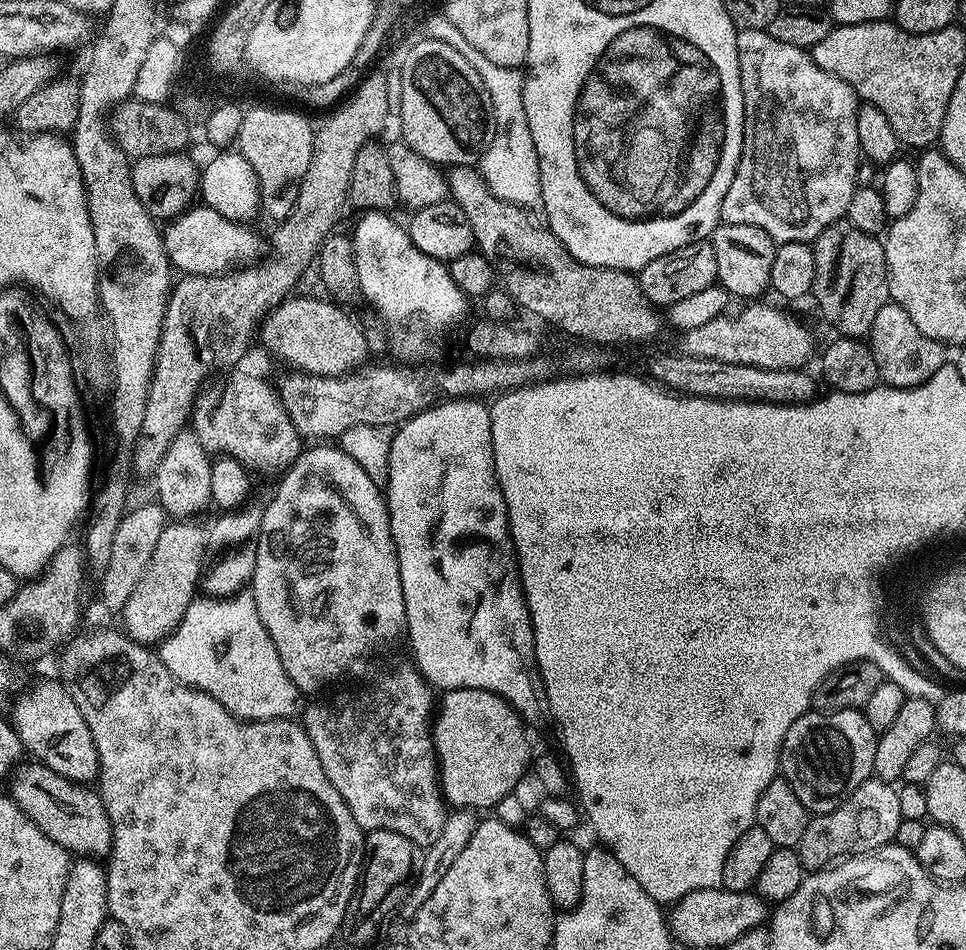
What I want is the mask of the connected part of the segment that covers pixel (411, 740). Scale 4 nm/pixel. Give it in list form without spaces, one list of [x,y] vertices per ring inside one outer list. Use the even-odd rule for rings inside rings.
[[[411,671],[400,672],[382,681],[365,700],[346,705],[336,720],[332,720],[332,712],[328,708],[308,708],[302,723],[310,742],[314,742],[314,750],[318,750],[318,762],[322,762],[326,778],[330,778],[334,790],[342,794],[350,814],[354,814],[354,822],[368,832],[385,828],[394,834],[402,834],[402,838],[410,838],[410,842],[427,850],[438,834],[442,834],[446,802],[438,785],[438,762],[430,739],[434,692],[419,671]]]

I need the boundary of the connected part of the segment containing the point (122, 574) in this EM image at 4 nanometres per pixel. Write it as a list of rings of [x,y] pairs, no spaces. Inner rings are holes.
[[[159,502],[152,504],[140,504],[136,509],[128,510],[121,518],[121,524],[113,536],[108,564],[102,568],[104,577],[100,580],[100,596],[108,607],[123,611],[130,595],[134,592],[134,586],[146,574],[146,566],[150,566],[150,558],[154,558],[154,548],[158,546],[158,538],[162,530],[170,523],[170,516],[165,512]]]

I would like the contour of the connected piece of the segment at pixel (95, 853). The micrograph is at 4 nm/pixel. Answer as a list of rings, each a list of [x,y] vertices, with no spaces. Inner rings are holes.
[[[34,762],[24,773],[15,775],[10,795],[23,812],[50,838],[76,858],[108,858],[112,854],[112,827],[99,791],[75,784],[54,774],[46,765]]]

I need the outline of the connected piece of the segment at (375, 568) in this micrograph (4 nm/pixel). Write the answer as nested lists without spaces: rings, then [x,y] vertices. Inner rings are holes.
[[[308,446],[303,449],[298,459],[292,461],[288,472],[280,480],[272,501],[264,504],[264,517],[262,518],[259,536],[257,537],[257,565],[254,566],[250,581],[250,591],[254,602],[258,606],[258,616],[270,634],[274,646],[278,650],[278,658],[282,658],[282,666],[286,674],[290,674],[290,682],[294,682],[297,693],[320,692],[327,684],[343,678],[347,672],[352,672],[367,656],[372,656],[383,644],[392,644],[396,639],[403,637],[406,632],[404,619],[404,595],[402,594],[402,578],[396,557],[396,547],[392,541],[392,531],[388,521],[388,501],[381,485],[375,484],[338,446]]]

